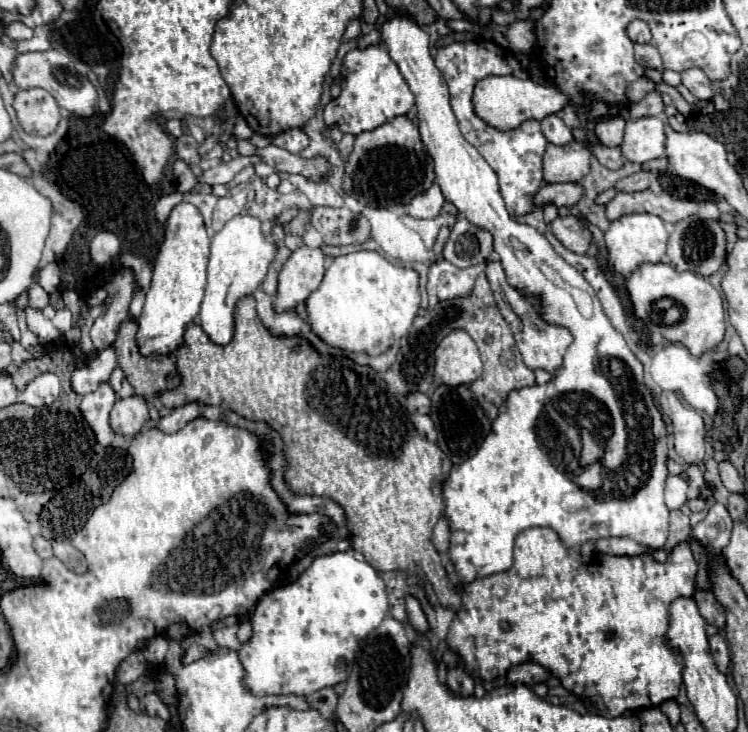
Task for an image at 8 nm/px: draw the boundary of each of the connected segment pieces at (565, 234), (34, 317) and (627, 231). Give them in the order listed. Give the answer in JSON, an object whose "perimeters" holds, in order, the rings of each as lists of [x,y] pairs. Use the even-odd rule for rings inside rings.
{"perimeters":[[[[557,216],[553,222],[551,222],[551,228],[553,228],[553,234],[557,236],[557,240],[577,252],[577,254],[587,254],[587,248],[591,244],[591,232],[587,230],[587,226],[575,218],[575,216]]],[[[25,308],[25,318],[27,318],[27,328],[37,334],[39,338],[43,338],[45,342],[51,342],[55,338],[61,336],[61,332],[51,324],[51,320],[47,320],[43,316],[41,310],[37,308]]],[[[627,214],[619,220],[609,220],[610,226],[605,232],[605,244],[609,252],[609,262],[617,274],[631,274],[635,266],[643,262],[661,262],[667,246],[667,230],[659,216],[653,214]]]]}

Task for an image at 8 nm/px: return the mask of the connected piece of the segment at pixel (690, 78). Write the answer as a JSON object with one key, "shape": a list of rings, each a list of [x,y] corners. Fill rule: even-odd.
{"shape":[[[689,68],[685,72],[681,72],[683,78],[683,86],[697,98],[697,100],[711,100],[713,96],[713,86],[711,80],[705,76],[703,70],[699,68]]]}

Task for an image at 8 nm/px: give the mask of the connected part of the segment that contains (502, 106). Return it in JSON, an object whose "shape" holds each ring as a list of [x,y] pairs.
{"shape":[[[487,76],[477,82],[473,92],[475,114],[501,132],[513,130],[525,120],[543,120],[547,114],[555,114],[565,104],[569,104],[569,98],[555,86],[541,86],[533,80],[521,80],[515,76]]]}

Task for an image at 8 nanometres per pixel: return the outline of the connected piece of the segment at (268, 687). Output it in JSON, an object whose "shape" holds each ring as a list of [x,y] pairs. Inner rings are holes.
{"shape":[[[351,550],[315,556],[311,566],[291,584],[269,590],[257,604],[251,626],[251,638],[241,644],[239,658],[245,670],[243,686],[257,696],[267,694],[303,694],[309,696],[321,688],[345,682],[355,662],[355,650],[363,638],[389,614],[385,584],[377,570],[365,560],[357,560]]]}

